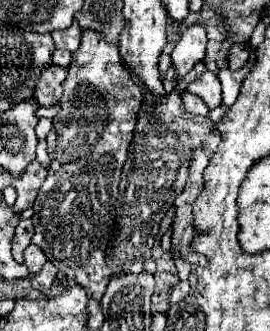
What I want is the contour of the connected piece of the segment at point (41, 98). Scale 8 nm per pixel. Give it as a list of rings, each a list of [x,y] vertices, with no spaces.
[[[50,65],[46,71],[42,71],[38,85],[36,85],[36,95],[34,99],[42,107],[52,107],[58,105],[62,97],[62,81],[66,79],[66,69],[58,65]]]

